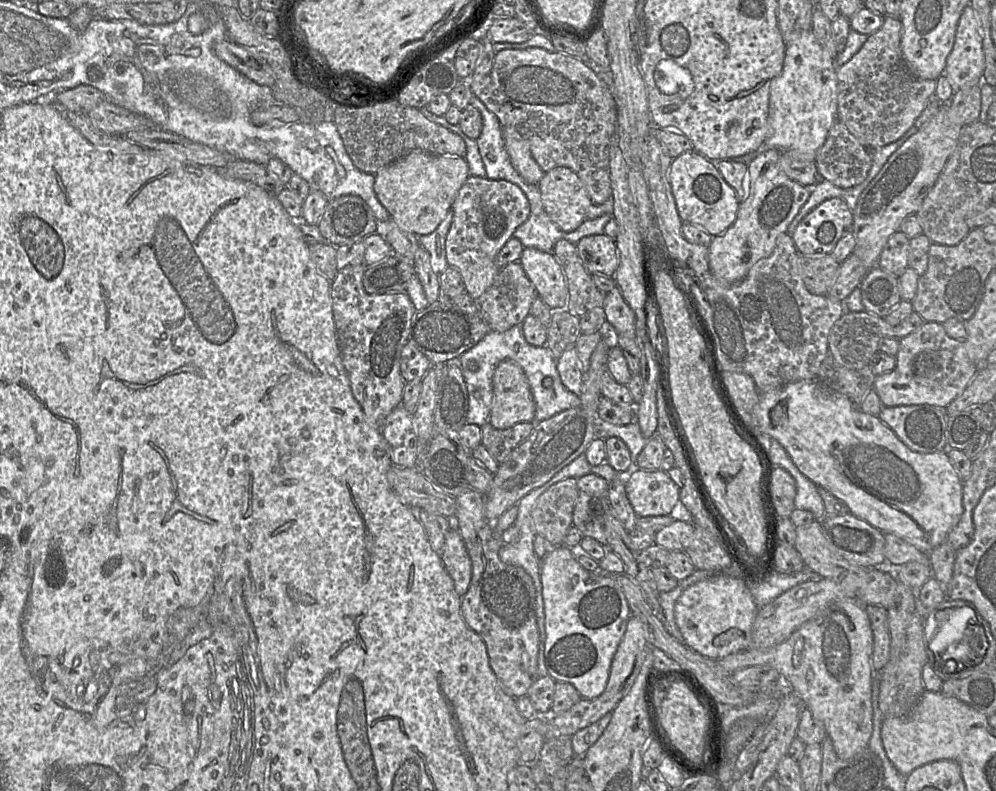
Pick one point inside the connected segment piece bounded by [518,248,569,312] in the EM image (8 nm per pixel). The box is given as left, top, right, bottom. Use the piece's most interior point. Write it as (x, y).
(543, 270)

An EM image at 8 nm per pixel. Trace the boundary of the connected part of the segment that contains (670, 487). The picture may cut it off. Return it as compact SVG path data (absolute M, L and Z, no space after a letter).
M662 470L632 471L625 490L638 517L670 515L679 503L680 488Z

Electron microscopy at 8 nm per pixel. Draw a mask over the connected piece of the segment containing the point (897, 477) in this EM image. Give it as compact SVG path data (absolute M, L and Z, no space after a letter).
M819 379L794 382L760 393L754 407L759 433L776 440L798 470L818 487L826 488L844 501L850 514L884 533L905 539L923 552L929 553L947 540L948 533L964 511L964 482L957 475L946 452L920 453L911 450L878 416L863 413L847 396Z

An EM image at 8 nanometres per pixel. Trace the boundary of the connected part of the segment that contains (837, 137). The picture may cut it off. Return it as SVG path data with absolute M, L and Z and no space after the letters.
M837 119L815 156L818 177L840 188L856 186L871 167L872 151L861 145Z

